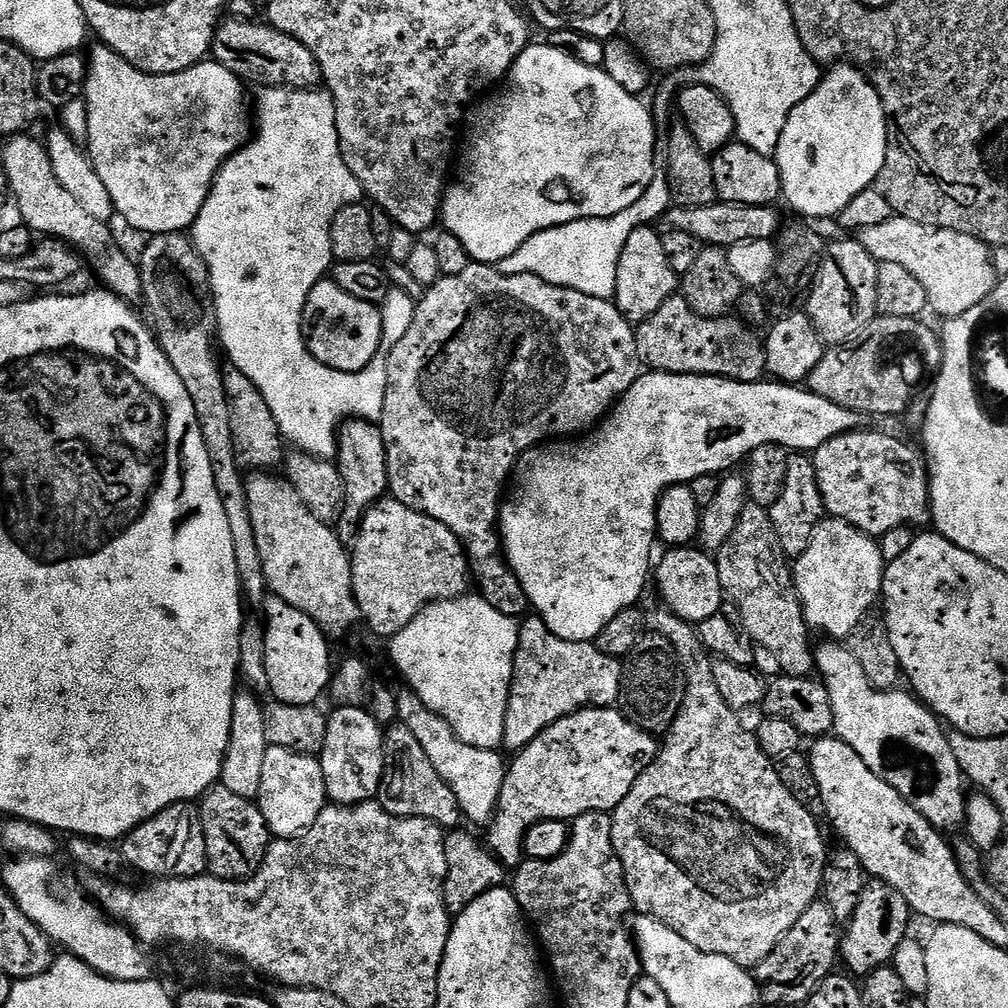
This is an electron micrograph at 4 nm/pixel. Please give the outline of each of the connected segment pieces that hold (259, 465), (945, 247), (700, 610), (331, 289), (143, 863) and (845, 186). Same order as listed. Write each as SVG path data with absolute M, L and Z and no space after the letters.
M231 366L224 368L224 382L226 398L230 402L230 426L234 429L234 450L241 469L279 469L285 460L286 441L280 435L280 424L274 418L274 410L270 410L266 398L262 398L262 390L258 390L242 370Z
M893 215L891 220L880 223L878 226L869 226L867 230L858 233L861 246L865 248L871 256L881 264L886 262L898 262L922 282L922 287L926 290L928 307L934 313L951 318L966 314L966 310L980 308L989 299L988 296L996 288L998 275L993 264L993 253L989 245L984 244L977 236L962 234L958 230L946 230L945 228L935 228L914 222L905 216Z
M685 546L683 548L669 547L664 557L659 557L658 563L654 568L654 588L660 591L663 607L669 612L673 612L678 618L682 618L686 623L698 626L702 622L706 622L706 618L718 614L718 610L724 607L726 597L722 590L722 582L718 578L718 566L715 559L709 553L701 550L696 546Z
M325 278L316 283L306 298L302 334L308 352L318 362L339 372L361 372L381 351L386 329L377 305L362 302L362 298L354 298L354 294L346 294L346 290L336 285L335 279Z
M192 802L172 804L166 810L154 814L154 818L125 834L118 847L125 865L141 872L144 878L202 876L208 872L206 838L200 821L200 809Z
M841 62L835 66L829 67L827 71L821 75L820 84L808 95L808 97L798 106L794 106L794 110L790 114L790 118L786 118L786 130L782 130L782 138L778 138L778 150L774 157L780 177L782 178L782 186L784 187L782 196L788 204L796 212L801 212L804 216L832 216L839 217L842 206L846 206L846 202L850 202L850 198L854 198L854 194L862 194L862 190L873 187L878 178L878 174L882 170L882 166L886 162L886 150L888 149L888 115L884 112L884 107L880 101L878 90L869 81L867 76L851 62Z

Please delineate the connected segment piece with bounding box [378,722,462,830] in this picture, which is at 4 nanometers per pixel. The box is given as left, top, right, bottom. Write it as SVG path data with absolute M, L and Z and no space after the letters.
M393 724L393 728L389 727L384 733L384 777L380 783L378 803L395 816L426 818L445 830L455 829L462 817L454 790L438 778L438 770L434 770L430 758L426 758L418 738L414 738L404 724Z

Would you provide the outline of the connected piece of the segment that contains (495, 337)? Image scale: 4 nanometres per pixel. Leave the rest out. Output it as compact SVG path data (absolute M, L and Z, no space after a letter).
M469 262L466 270L462 270L462 274L441 276L436 284L427 285L424 296L417 303L414 322L410 322L410 330L406 330L398 346L394 346L394 350L387 353L386 398L378 423L382 430L382 438L386 442L388 492L391 499L410 506L410 510L418 510L442 522L442 526L446 526L459 538L464 548L471 579L475 587L476 584L480 587L477 588L478 595L486 602L490 602L490 606L494 606L494 610L502 614L523 617L530 608L528 595L526 590L522 590L522 582L508 565L498 527L500 506L506 492L506 485L523 452L543 445L549 438L572 438L599 425L624 392L630 390L630 386L634 386L634 382L642 375L635 327L616 309L612 300L594 298L578 290L554 286L550 282L542 282L542 278L534 274L507 276L500 272L499 267L491 264Z

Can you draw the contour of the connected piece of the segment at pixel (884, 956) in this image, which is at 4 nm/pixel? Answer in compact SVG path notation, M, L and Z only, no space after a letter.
M872 878L864 885L858 906L842 932L840 954L842 964L853 977L863 978L868 973L885 967L899 944L909 935L908 923L914 920L912 907L886 882Z

